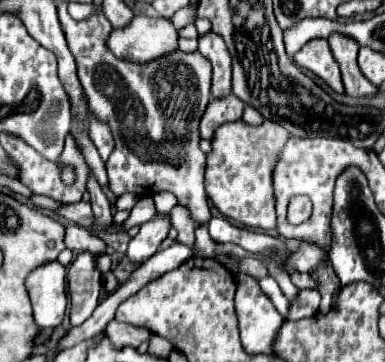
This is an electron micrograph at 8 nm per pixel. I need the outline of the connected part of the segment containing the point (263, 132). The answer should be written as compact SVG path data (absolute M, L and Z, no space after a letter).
M242 120L218 126L210 140L212 152L206 154L206 194L226 218L250 228L276 228L272 180L278 152L282 152L286 140L286 128L274 120L264 120L260 126L250 126Z

